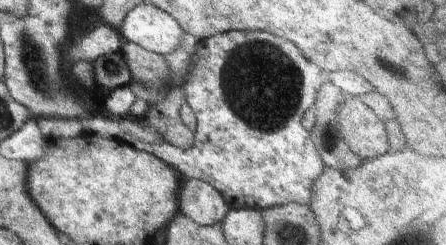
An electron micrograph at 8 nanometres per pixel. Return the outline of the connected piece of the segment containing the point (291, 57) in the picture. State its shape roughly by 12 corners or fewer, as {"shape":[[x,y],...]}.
{"shape":[[259,30],[198,41],[194,144],[131,136],[231,210],[308,206],[328,79]]}

